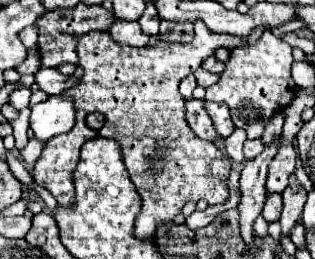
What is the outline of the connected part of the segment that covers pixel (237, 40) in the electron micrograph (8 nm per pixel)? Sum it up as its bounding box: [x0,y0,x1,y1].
[32,21,264,241]

